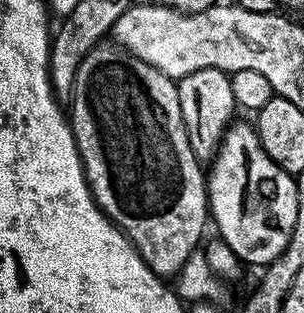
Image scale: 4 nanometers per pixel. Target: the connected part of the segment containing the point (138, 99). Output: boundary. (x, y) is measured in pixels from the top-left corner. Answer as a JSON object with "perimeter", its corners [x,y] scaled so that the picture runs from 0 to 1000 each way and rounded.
{"perimeter":[[[336,137],[316,144],[260,208],[237,323],[240,438],[319,665],[342,674],[520,885],[556,891],[556,882],[592,875],[622,818],[651,805],[661,754],[674,744],[674,706],[681,719],[694,684],[681,553],[641,482],[628,482],[572,249],[470,201],[470,188],[382,137]]]}

